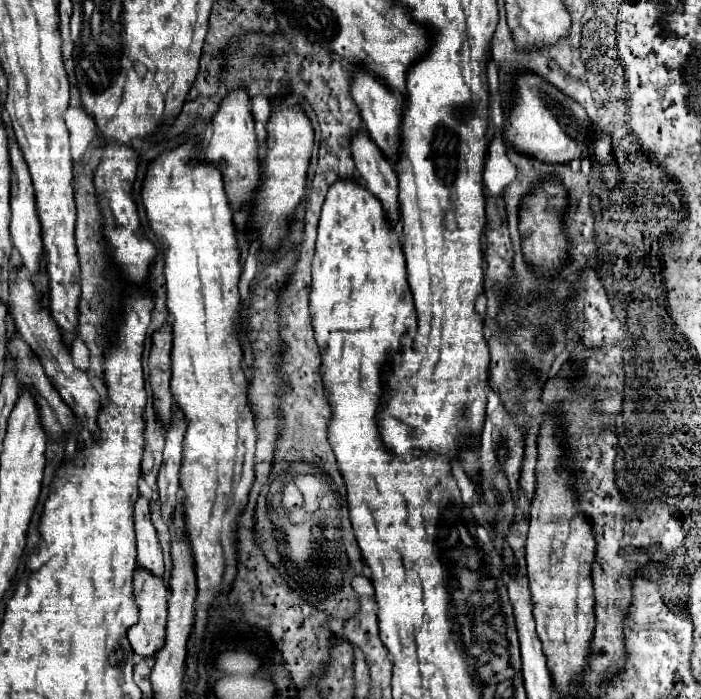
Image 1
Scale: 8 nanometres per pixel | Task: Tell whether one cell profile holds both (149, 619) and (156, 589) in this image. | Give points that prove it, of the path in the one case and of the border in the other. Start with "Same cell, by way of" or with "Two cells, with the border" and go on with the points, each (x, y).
Same cell, by way of (150, 594)

